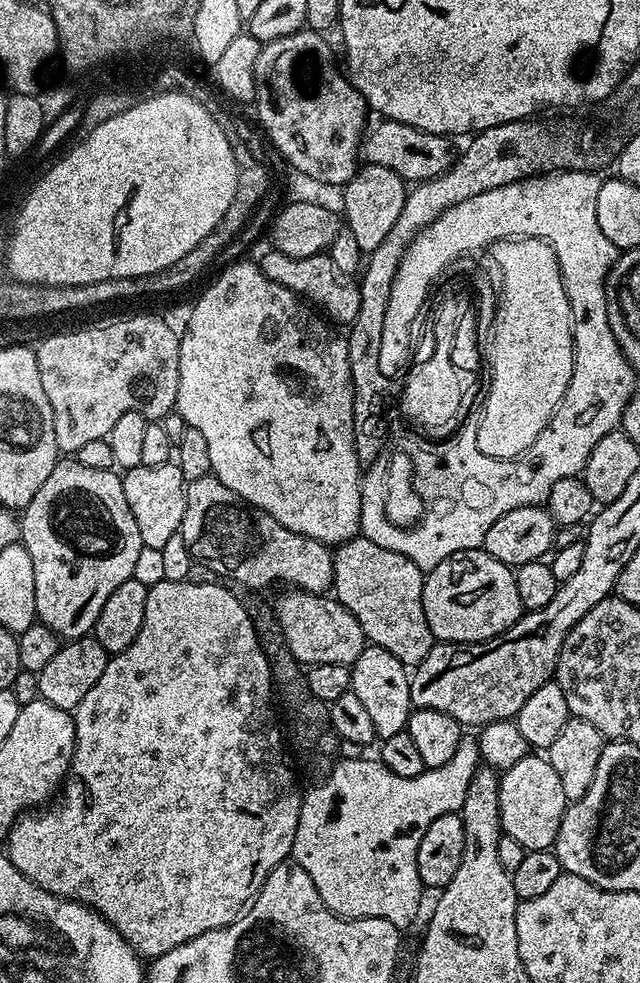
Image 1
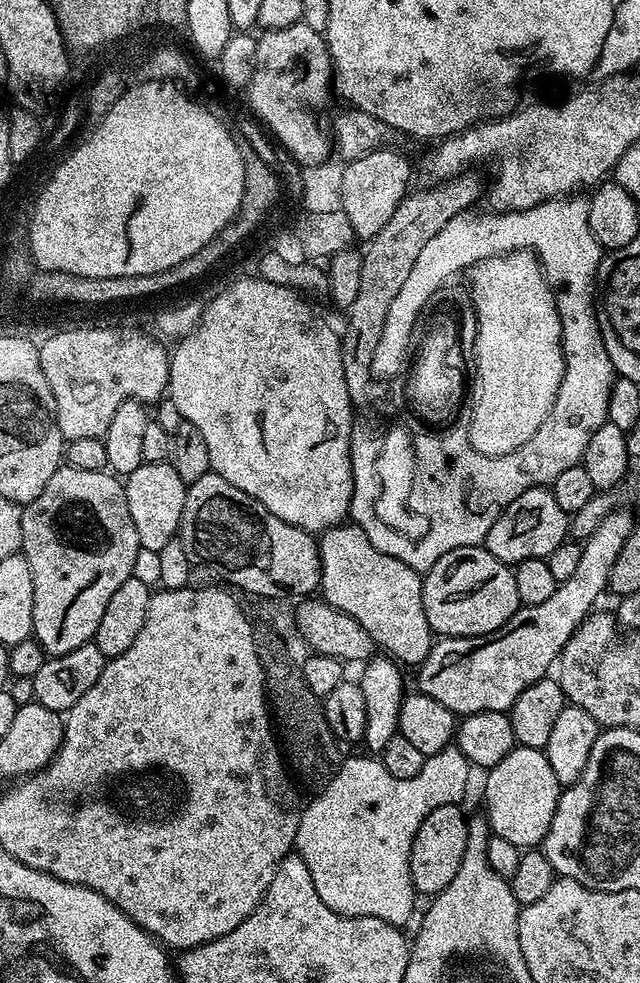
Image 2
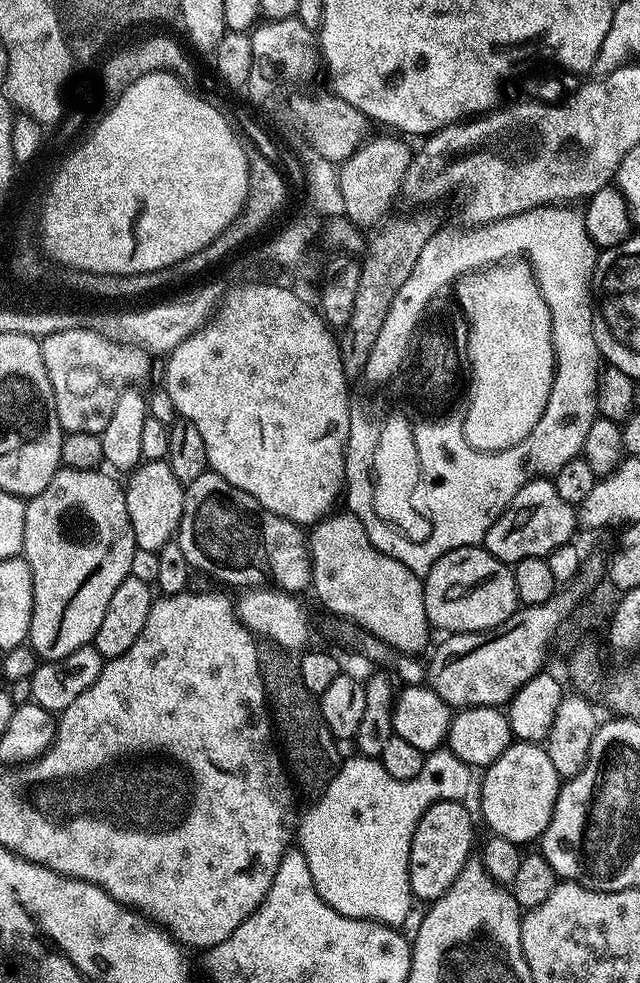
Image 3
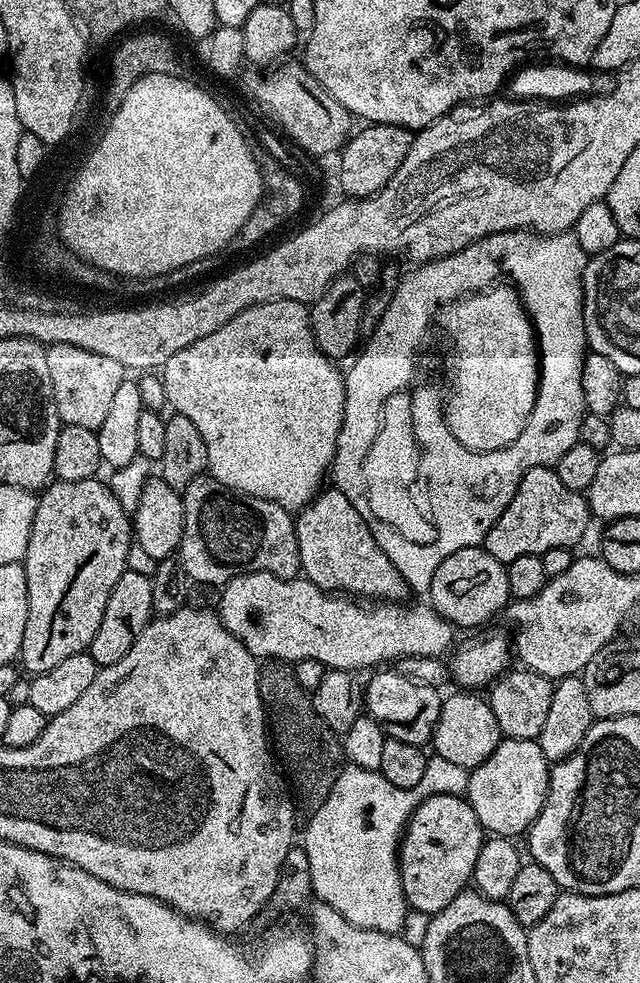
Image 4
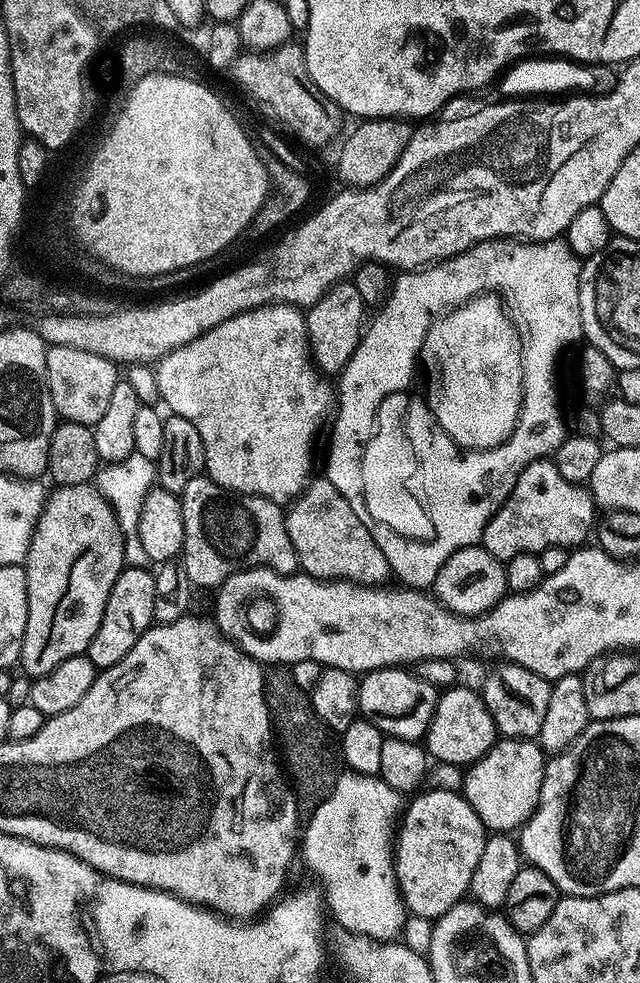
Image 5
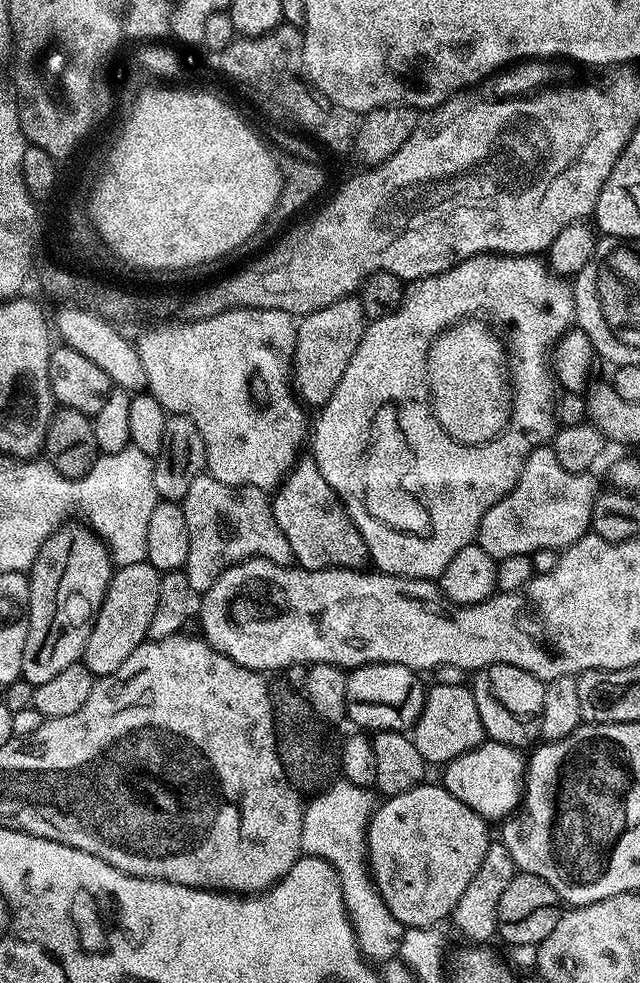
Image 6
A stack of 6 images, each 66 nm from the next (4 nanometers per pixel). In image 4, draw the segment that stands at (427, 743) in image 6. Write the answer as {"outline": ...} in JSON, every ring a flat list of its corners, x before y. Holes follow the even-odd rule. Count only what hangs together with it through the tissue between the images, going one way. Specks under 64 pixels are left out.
{"outline":[[468,690,457,691,457,696,452,696,440,705,440,717,436,729,432,732,430,741,435,755,446,758,446,762,455,762,469,770,477,768,500,744,502,733,498,726,498,718,494,718,494,710,489,706,483,695,473,694]]}

